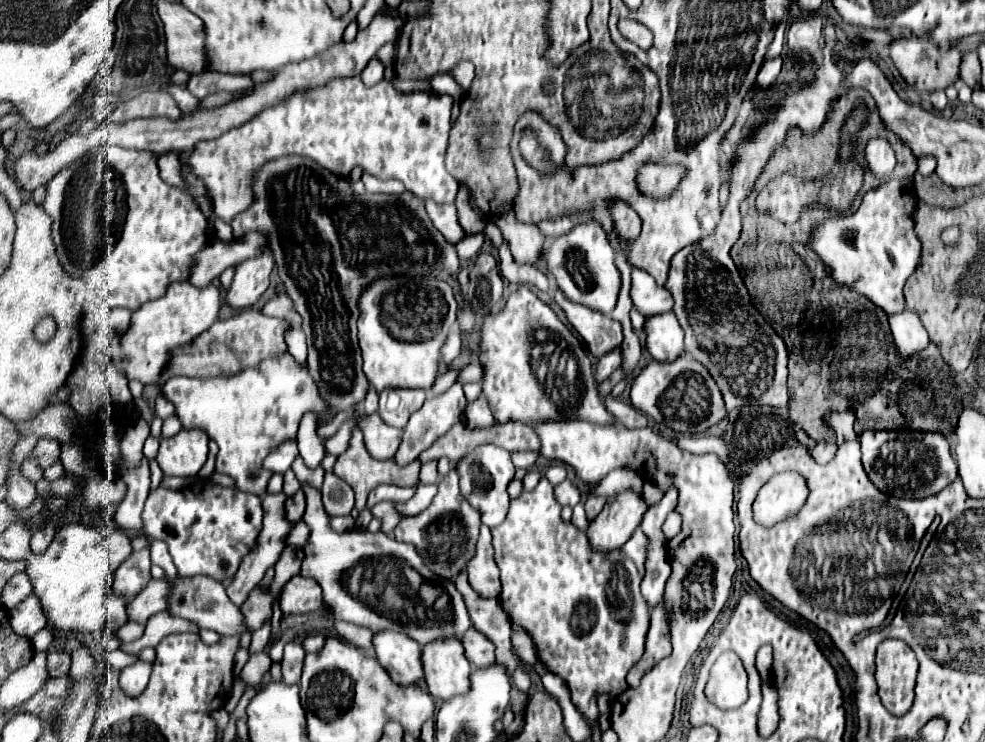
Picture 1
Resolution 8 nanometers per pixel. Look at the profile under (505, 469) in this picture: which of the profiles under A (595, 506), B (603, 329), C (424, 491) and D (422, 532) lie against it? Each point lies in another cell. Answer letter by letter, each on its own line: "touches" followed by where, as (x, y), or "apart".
A: apart
B: apart
C: apart
D: touches (464, 497)

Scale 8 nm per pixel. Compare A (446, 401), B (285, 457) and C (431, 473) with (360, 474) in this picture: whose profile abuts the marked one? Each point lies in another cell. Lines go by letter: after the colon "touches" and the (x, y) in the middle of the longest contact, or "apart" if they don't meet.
A: touches (404, 465)
B: apart
C: touches (419, 474)

